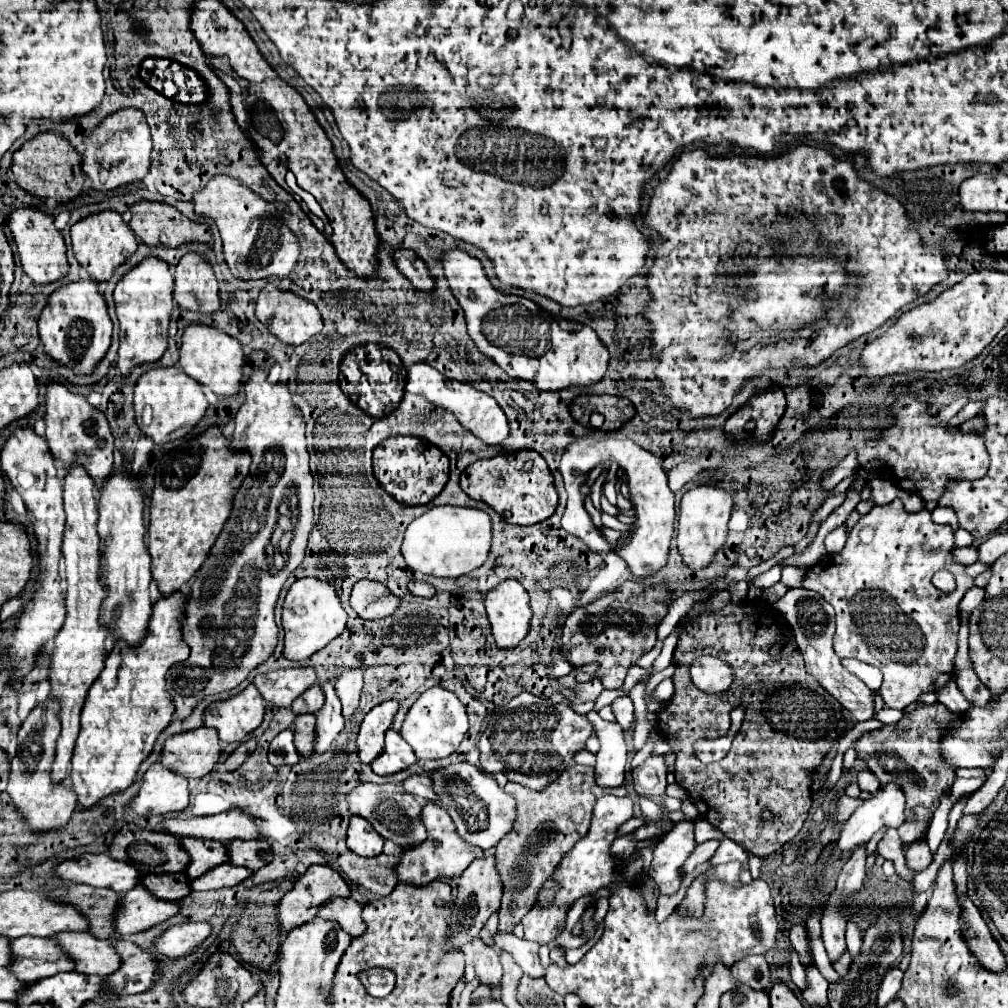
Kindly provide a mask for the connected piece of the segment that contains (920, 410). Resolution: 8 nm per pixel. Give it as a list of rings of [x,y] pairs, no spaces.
[[[914,393],[900,395],[892,407],[894,425],[886,429],[876,447],[866,447],[858,451],[858,461],[880,461],[894,475],[898,487],[908,493],[920,495],[924,501],[938,499],[946,491],[950,479],[980,479],[988,471],[988,451],[984,439],[976,433],[960,433],[958,429],[944,429],[934,423],[934,417],[928,413],[928,405],[920,401]]]

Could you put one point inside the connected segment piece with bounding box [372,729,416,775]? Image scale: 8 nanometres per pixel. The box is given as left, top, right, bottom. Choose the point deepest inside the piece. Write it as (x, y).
(398, 755)

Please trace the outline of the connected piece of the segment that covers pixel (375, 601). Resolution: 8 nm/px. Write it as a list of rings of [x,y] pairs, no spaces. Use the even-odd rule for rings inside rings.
[[[358,581],[352,589],[350,605],[362,619],[374,621],[392,615],[398,609],[400,599],[378,581]]]

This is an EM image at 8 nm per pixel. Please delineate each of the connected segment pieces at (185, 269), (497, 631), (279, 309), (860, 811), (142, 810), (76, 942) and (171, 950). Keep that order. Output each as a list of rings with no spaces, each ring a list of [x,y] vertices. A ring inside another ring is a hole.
[[[196,253],[180,259],[174,273],[174,299],[182,309],[212,315],[220,307],[218,281],[212,267]]]
[[[508,579],[486,595],[486,611],[498,649],[514,649],[530,631],[530,597],[526,589]]]
[[[266,283],[266,287],[260,291],[256,301],[256,317],[270,329],[272,335],[276,335],[286,345],[302,345],[318,331],[322,331],[322,317],[314,303],[300,299],[290,291],[278,291],[272,283]]]
[[[896,783],[882,785],[878,793],[864,801],[862,807],[858,807],[844,823],[838,849],[854,851],[856,847],[868,843],[880,827],[900,827],[906,821],[904,807],[906,797],[902,787]]]
[[[154,763],[144,775],[140,795],[134,797],[132,809],[138,815],[168,815],[174,811],[184,811],[186,807],[188,807],[188,779],[170,771],[162,763]]]
[[[58,933],[56,939],[62,949],[74,959],[76,973],[82,975],[110,975],[118,971],[120,955],[114,951],[114,941],[96,939],[90,933]]]
[[[182,923],[170,927],[156,939],[156,953],[168,959],[180,959],[200,947],[212,933],[210,923]]]

